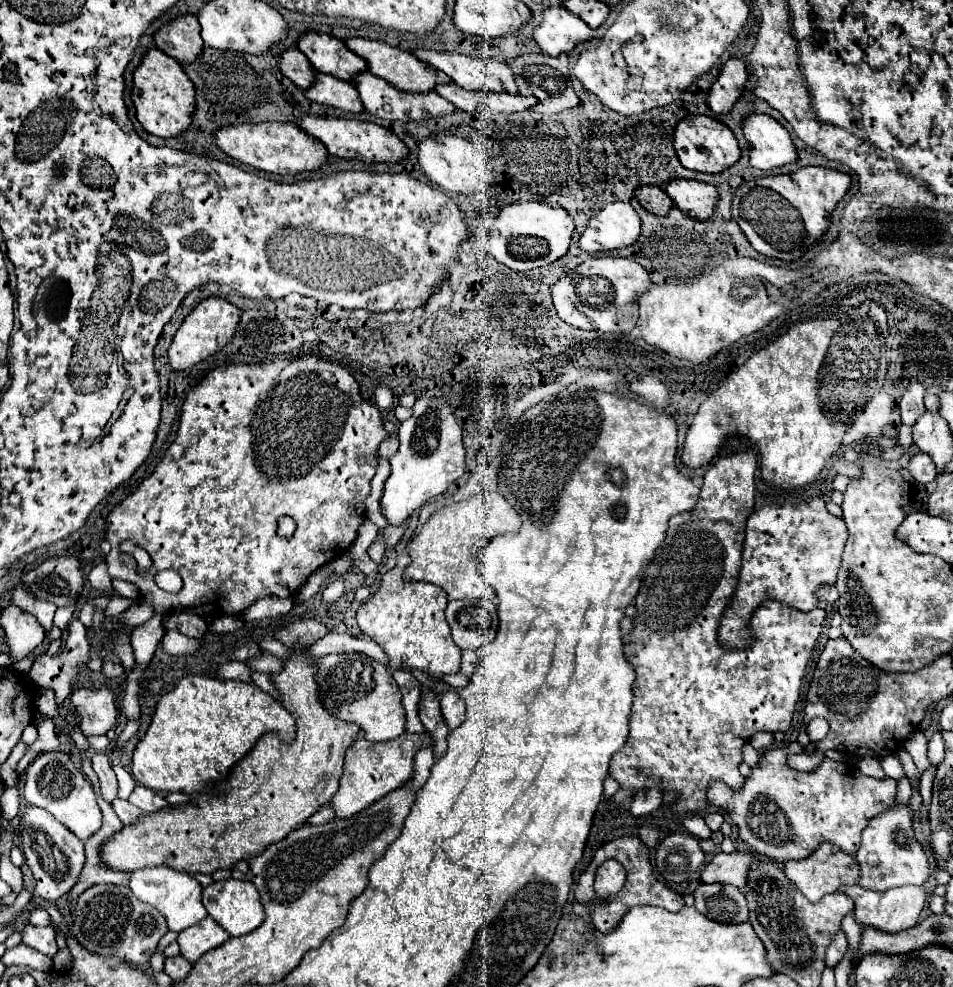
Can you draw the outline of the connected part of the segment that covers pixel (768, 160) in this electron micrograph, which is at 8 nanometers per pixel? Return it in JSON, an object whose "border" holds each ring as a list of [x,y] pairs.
{"border":[[[752,114],[744,122],[744,136],[750,142],[750,166],[772,170],[796,162],[798,152],[788,130],[766,114]]]}

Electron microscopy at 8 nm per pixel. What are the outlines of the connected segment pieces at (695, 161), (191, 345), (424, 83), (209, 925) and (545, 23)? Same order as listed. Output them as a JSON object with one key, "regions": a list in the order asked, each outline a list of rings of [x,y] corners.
{"regions":[[[[710,116],[684,118],[676,126],[676,132],[674,132],[674,148],[676,148],[676,154],[684,168],[696,170],[696,172],[706,172],[706,174],[724,172],[740,160],[740,146],[732,134],[732,130],[728,130],[728,126],[724,126],[722,122],[718,122]]],[[[206,298],[202,300],[182,322],[182,326],[178,328],[172,346],[168,348],[168,358],[170,358],[170,366],[174,370],[188,370],[192,366],[196,366],[198,362],[206,360],[208,356],[220,352],[230,340],[232,334],[236,332],[236,326],[240,322],[240,310],[236,306],[232,306],[228,300],[224,298]]],[[[350,38],[346,40],[346,46],[358,54],[360,58],[364,58],[368,62],[368,68],[374,76],[380,76],[382,80],[386,80],[388,84],[392,84],[394,88],[402,90],[402,92],[432,92],[436,84],[448,84],[452,82],[444,72],[438,72],[434,68],[430,68],[426,62],[418,60],[414,54],[406,52],[406,50],[398,50],[392,48],[384,42],[376,42],[376,40],[362,40],[362,38]]],[[[210,916],[204,918],[202,922],[182,930],[178,934],[178,944],[180,944],[180,952],[186,960],[196,962],[202,954],[206,954],[208,950],[218,948],[220,944],[224,944],[228,940],[228,932],[220,928],[220,924],[216,924]]],[[[562,6],[544,10],[542,22],[534,30],[534,40],[550,56],[568,54],[576,48],[576,44],[588,42],[592,38],[592,28],[588,28],[588,24],[584,24],[578,16],[570,14]]]]}

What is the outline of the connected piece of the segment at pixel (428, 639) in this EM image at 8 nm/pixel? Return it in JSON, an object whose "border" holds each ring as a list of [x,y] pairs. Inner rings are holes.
{"border":[[[396,566],[382,576],[376,594],[358,608],[358,626],[384,650],[388,668],[422,670],[434,682],[444,682],[442,678],[446,674],[460,670],[460,648],[454,644],[444,618],[448,596],[440,586],[428,582],[404,582],[402,572],[404,570]]]}

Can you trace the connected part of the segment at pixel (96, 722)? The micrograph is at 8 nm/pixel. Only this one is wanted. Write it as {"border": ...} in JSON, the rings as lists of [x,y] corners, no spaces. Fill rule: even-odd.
{"border":[[[78,688],[70,696],[70,702],[80,716],[80,728],[84,736],[106,734],[118,724],[112,688]]]}

